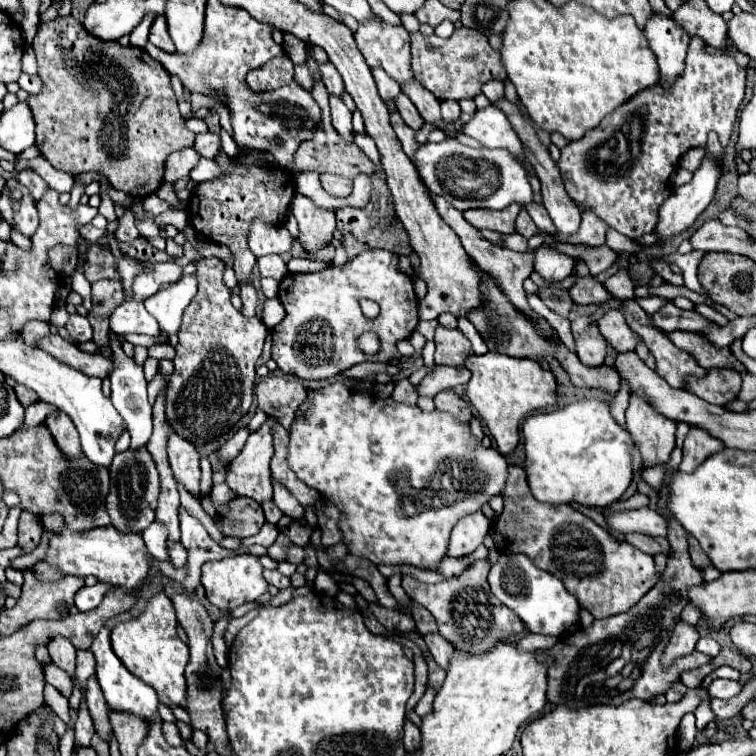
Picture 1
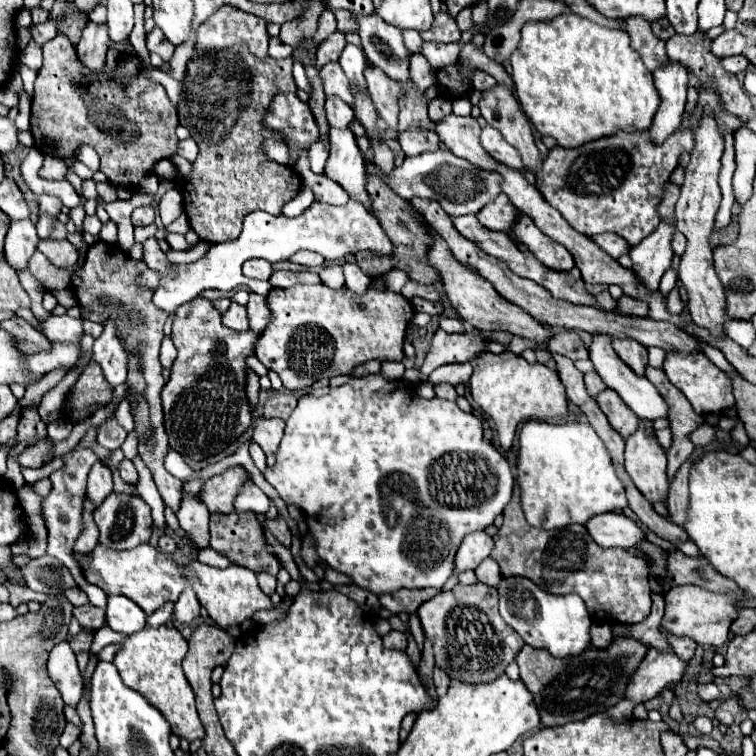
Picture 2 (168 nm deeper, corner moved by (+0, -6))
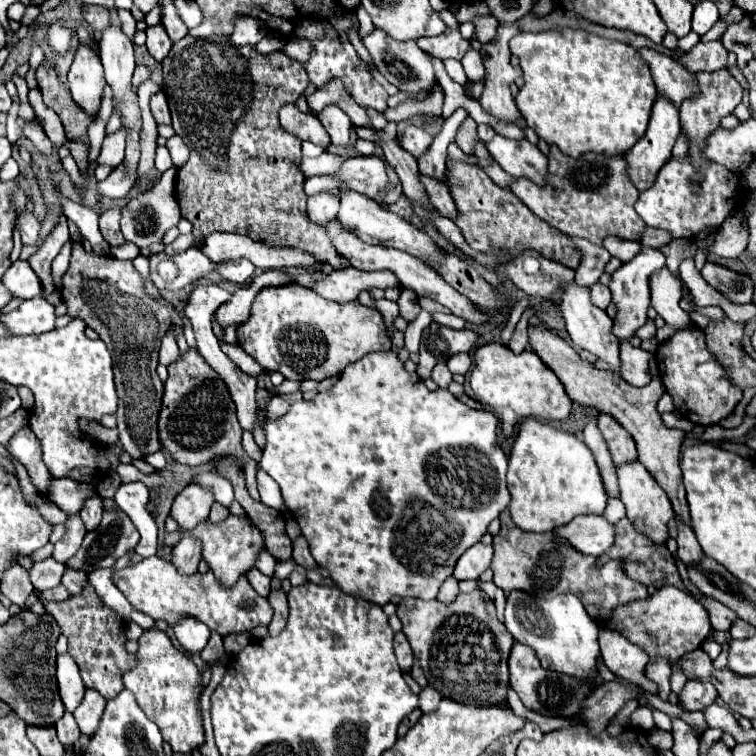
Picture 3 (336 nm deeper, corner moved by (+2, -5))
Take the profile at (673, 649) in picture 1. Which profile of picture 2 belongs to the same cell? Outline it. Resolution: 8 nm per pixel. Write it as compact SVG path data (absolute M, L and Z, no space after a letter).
M650 649L646 659L642 659L642 667L634 671L634 679L630 679L630 687L626 689L626 699L634 703L644 703L656 697L668 683L680 683L684 677L686 663L680 661L674 653L658 653Z

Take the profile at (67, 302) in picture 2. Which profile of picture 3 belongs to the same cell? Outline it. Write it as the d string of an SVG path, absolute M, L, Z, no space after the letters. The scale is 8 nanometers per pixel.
M16 260L8 268L2 278L2 284L16 296L16 298L34 298L42 296L44 288L36 272L30 268L28 260Z

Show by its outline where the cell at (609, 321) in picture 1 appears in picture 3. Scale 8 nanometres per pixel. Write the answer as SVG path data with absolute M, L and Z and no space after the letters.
M620 342L620 358L624 380L632 386L646 386L650 382L648 374L648 360L652 358L650 352L642 350L640 346L632 346L630 342Z

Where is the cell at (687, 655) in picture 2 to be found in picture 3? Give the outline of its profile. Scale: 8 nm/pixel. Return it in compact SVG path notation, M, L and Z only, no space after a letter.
M674 662L672 664L672 676L670 676L670 684L672 684L672 692L676 692L676 694L680 694L682 692L682 688L684 688L684 684L686 684L686 674L678 668L678 664Z

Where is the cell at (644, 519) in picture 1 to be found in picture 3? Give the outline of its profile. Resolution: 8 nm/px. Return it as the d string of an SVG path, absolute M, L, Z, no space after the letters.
M576 516L570 524L556 528L556 534L568 538L576 550L590 556L602 556L614 546L616 526L608 522L604 516Z

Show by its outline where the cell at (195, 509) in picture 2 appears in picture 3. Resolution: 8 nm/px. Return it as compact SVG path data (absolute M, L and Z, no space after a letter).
M182 530L182 540L172 548L172 562L182 574L194 574L202 560L202 542L188 530Z

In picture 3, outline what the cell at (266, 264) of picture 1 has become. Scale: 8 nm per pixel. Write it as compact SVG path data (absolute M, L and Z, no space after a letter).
M242 258L242 260L232 260L232 262L228 262L228 266L224 266L224 270L218 270L218 272L220 272L220 276L226 278L226 280L244 284L246 280L250 280L250 276L254 274L254 270L256 270L256 266L254 266L250 260Z

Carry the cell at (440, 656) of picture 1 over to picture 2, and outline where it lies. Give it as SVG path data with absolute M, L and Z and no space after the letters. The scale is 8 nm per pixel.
M434 669L434 685L436 685L436 693L438 697L442 697L446 691L448 691L448 683L450 679L446 677L446 673L442 673L442 669Z

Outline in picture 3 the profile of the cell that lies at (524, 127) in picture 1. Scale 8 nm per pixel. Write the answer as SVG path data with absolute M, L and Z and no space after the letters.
M500 24L498 26L498 32L494 36L494 40L490 44L482 44L480 48L480 56L482 56L482 62L486 66L486 82L484 82L484 92L480 96L480 106L490 114L494 116L496 120L502 120L506 124L512 124L520 118L520 110L512 98L512 92L510 92L510 84L519 77L522 77L523 73L519 66L512 66L510 64L510 50L508 50L508 42L512 36L516 36L520 32L518 24Z

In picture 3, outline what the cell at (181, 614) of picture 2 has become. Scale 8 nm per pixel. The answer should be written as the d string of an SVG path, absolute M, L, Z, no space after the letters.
M182 616L172 628L176 638L188 652L200 652L210 638L210 628L192 616Z

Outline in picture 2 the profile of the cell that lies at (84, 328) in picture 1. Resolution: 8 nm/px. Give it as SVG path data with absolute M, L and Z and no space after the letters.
M50 313L46 319L38 319L38 329L50 341L72 341L84 335L82 319L72 319L68 315L54 315L54 313Z

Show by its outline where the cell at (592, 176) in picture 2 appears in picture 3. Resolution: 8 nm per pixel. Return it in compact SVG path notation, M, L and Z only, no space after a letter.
M550 146L550 152L548 152L548 180L546 180L546 184L538 186L532 180L528 182L528 178L518 178L516 186L512 186L512 192L536 216L540 216L544 222L548 222L556 230L560 230L564 234L570 234L570 236L586 238L592 244L602 244L602 240L606 236L610 236L610 234L618 236L618 238L624 238L624 240L640 242L642 240L642 232L646 230L644 220L634 210L634 204L636 204L640 192L638 192L638 188L632 184L632 180L628 176L628 164L626 164L626 160L624 160L622 154L618 154L618 156L606 156L606 154L586 152L580 158L570 158L570 156L562 154L556 146Z

